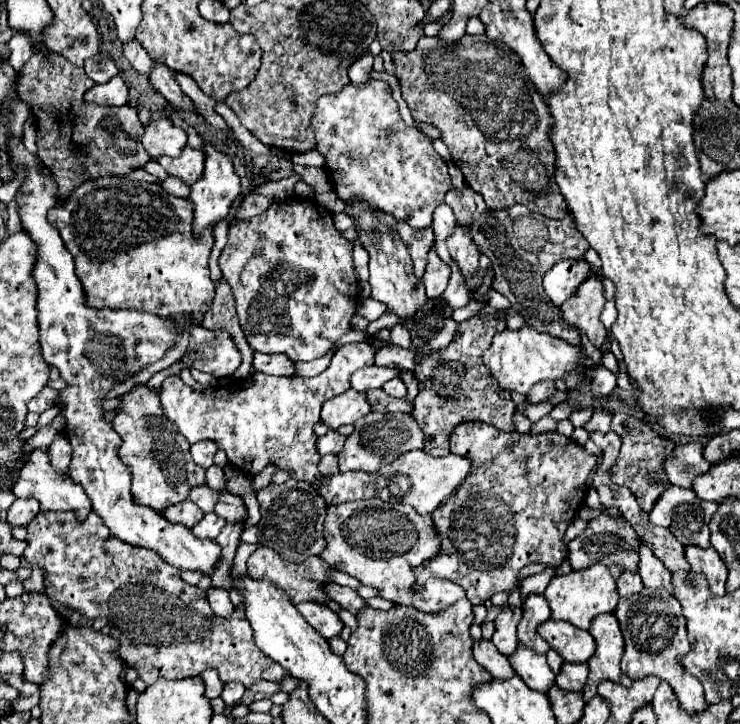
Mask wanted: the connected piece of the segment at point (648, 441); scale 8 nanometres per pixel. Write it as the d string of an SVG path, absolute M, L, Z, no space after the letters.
M616 413L612 417L612 429L620 435L622 439L622 449L620 449L620 455L614 463L614 467L610 469L610 477L612 477L612 483L620 485L620 487L630 487L630 491L636 495L638 499L638 505L644 509L644 511L650 511L656 503L656 499L660 497L662 491L666 491L670 485L668 485L668 477L662 469L666 457L672 453L674 449L674 443L664 439L664 437L658 437L650 427L648 423L632 417L632 415L626 415L626 413Z

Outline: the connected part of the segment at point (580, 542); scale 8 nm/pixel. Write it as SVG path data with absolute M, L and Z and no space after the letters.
M602 513L598 519L590 521L588 529L570 543L568 561L572 569L586 569L594 563L602 563L610 569L614 577L620 577L622 571L632 571L632 573L638 571L638 547L640 547L640 539L636 537L632 525L624 517L614 519Z

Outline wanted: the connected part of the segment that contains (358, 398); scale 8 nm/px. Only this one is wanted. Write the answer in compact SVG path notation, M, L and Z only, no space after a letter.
M348 389L342 395L338 395L338 397L324 403L322 421L330 429L338 429L340 425L356 423L358 419L362 419L370 411L372 409L370 409L370 403L366 399L366 393L358 393L358 391Z

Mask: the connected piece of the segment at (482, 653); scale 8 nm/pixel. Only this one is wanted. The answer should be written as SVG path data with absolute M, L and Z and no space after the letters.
M480 639L480 641L474 641L472 645L472 653L474 653L474 659L496 679L508 679L514 675L510 663L508 663L508 657L500 655L500 651L494 647L492 641L488 639Z

